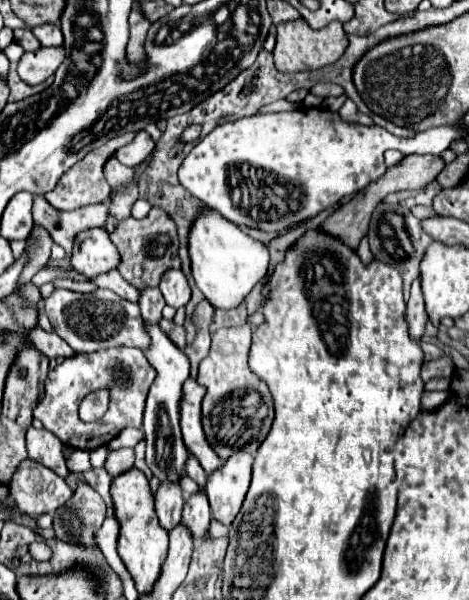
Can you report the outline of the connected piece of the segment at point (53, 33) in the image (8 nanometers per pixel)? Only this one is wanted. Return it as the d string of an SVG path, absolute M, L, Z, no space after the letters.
M41 25L33 29L33 35L39 39L41 47L61 47L63 45L63 33L59 25Z

